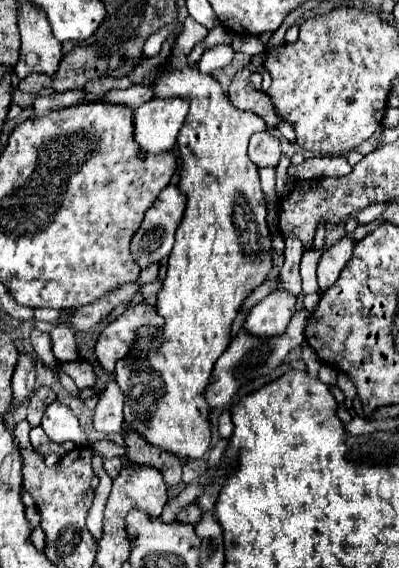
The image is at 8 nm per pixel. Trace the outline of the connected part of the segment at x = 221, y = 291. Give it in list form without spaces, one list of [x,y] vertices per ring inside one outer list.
[[[187,18],[183,32],[177,36],[173,54],[165,66],[165,72],[159,74],[155,84],[155,96],[183,96],[189,98],[189,114],[185,124],[179,130],[177,148],[183,158],[181,170],[181,190],[187,194],[187,208],[183,222],[177,230],[175,246],[169,256],[169,270],[163,282],[163,288],[157,292],[157,310],[165,318],[163,330],[143,328],[141,338],[131,348],[127,358],[117,362],[115,380],[125,394],[125,422],[137,432],[129,430],[125,434],[127,456],[137,464],[155,466],[161,470],[165,484],[171,488],[181,482],[181,460],[203,458],[211,442],[211,424],[209,424],[209,404],[205,402],[205,388],[211,378],[211,370],[217,358],[227,350],[231,342],[231,324],[239,314],[245,298],[267,278],[273,268],[273,248],[269,226],[265,222],[267,206],[257,174],[257,166],[247,154],[249,138],[255,132],[263,132],[265,122],[253,114],[237,110],[227,94],[223,94],[219,82],[209,74],[201,74],[197,68],[187,66],[187,54],[197,42],[207,36],[207,30],[199,26],[193,18]]]

